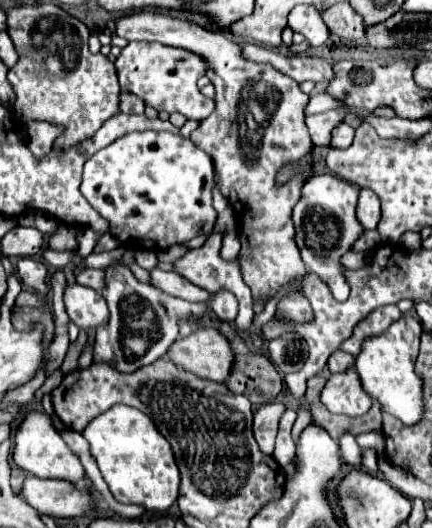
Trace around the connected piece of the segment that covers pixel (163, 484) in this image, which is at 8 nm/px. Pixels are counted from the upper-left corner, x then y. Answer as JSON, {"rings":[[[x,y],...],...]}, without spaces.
{"rings":[[[114,406],[96,416],[82,436],[90,442],[90,452],[118,502],[144,506],[146,512],[166,512],[178,498],[180,472],[170,442],[154,428],[154,422],[130,406]]]}

